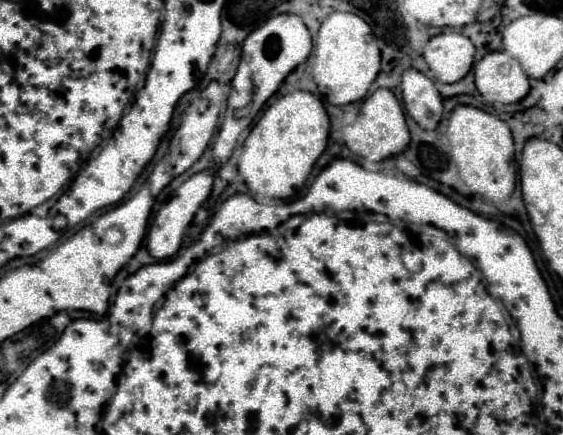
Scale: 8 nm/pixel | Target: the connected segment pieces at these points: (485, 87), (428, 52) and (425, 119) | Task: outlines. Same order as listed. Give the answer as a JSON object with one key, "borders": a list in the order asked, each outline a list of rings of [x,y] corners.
{"borders":[[[[504,51],[484,55],[474,67],[474,77],[484,103],[514,103],[530,91],[522,65]]],[[[446,31],[440,35],[434,35],[426,47],[424,47],[424,59],[440,83],[454,83],[462,79],[474,63],[474,45],[468,37]]],[[[408,67],[402,75],[402,101],[408,115],[424,129],[434,129],[442,115],[442,97],[434,87],[434,81],[420,69]]]]}

